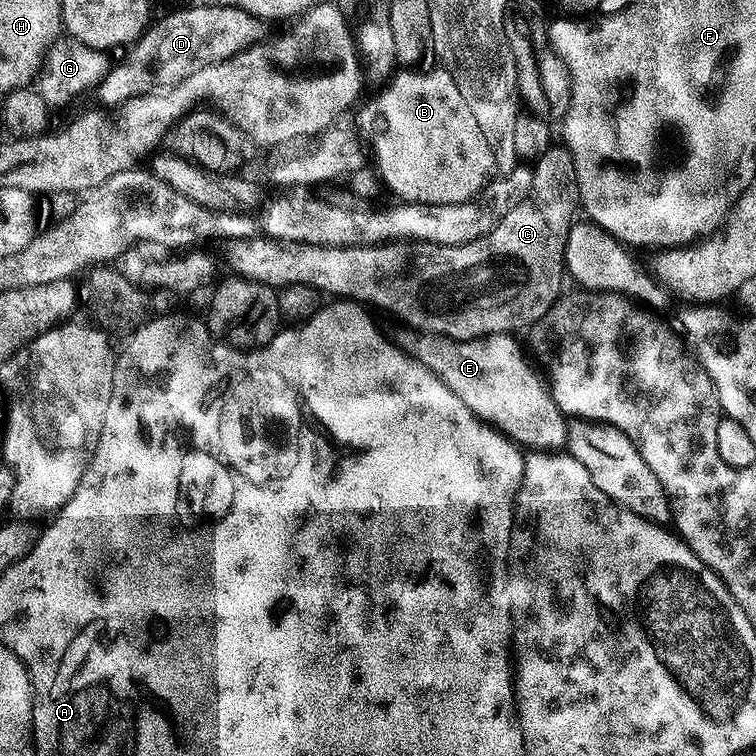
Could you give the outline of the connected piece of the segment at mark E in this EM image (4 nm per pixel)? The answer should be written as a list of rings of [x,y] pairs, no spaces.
[[[432,332],[405,333],[398,340],[399,346],[450,386],[479,420],[528,450],[560,450],[567,445],[568,420],[564,411],[554,402],[549,385],[536,374],[537,369],[530,363],[522,344],[520,349],[515,335],[499,332],[476,340],[451,340]]]

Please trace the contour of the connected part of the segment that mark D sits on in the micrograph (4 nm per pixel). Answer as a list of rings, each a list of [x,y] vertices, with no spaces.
[[[215,2],[184,8],[162,17],[157,24],[156,21],[149,23],[140,39],[127,49],[128,57],[121,64],[113,63],[100,81],[98,93],[104,103],[101,105],[115,106],[131,96],[169,88],[206,66],[226,62],[226,58],[234,58],[234,54],[261,43],[260,27],[259,16],[241,8],[218,6]]]

